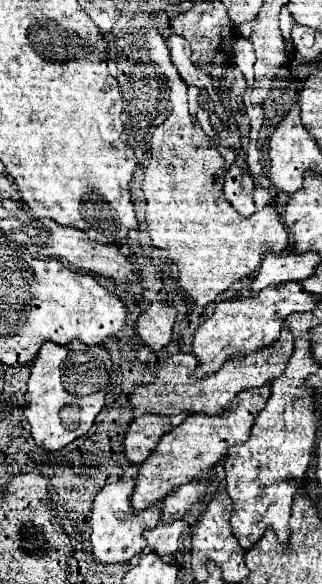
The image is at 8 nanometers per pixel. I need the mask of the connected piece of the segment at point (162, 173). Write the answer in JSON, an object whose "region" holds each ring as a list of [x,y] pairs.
{"region":[[[160,35],[154,43],[144,43],[152,63],[163,73],[168,87],[170,87],[170,113],[164,123],[154,127],[150,135],[150,165],[146,167],[146,177],[142,181],[142,191],[146,195],[146,225],[148,233],[152,237],[154,247],[168,253],[168,257],[178,265],[180,269],[180,285],[190,293],[190,297],[196,301],[196,305],[206,307],[212,303],[218,295],[222,295],[234,281],[248,277],[254,273],[264,253],[276,253],[280,255],[288,247],[288,233],[280,221],[280,215],[274,205],[264,207],[260,213],[252,215],[250,219],[240,217],[232,209],[232,205],[224,199],[222,183],[224,183],[224,159],[220,151],[216,149],[214,141],[206,137],[202,127],[198,123],[192,123],[192,117],[188,113],[188,99],[186,99],[186,83],[180,79],[180,75],[170,60],[167,46],[160,41]]]}

